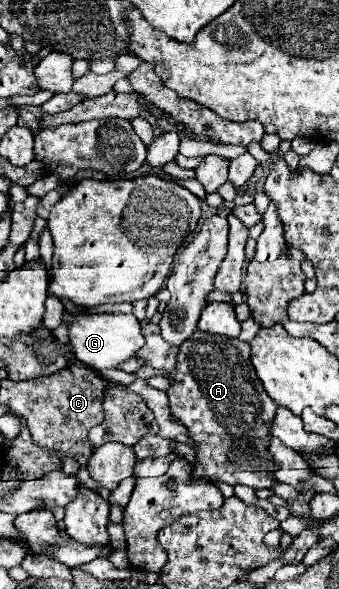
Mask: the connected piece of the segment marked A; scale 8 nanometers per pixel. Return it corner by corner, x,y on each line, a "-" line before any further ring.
195,330
193,336
179,346
175,376
173,384
167,390
167,398
173,418
185,424
189,428
189,436
197,442
197,464
193,466
193,476
211,482
221,480
231,486
245,484
251,488
269,488
271,484
275,484
273,470
277,470
277,466
267,452
267,440
271,434
269,428
277,404
267,396
261,380
255,374
247,342

